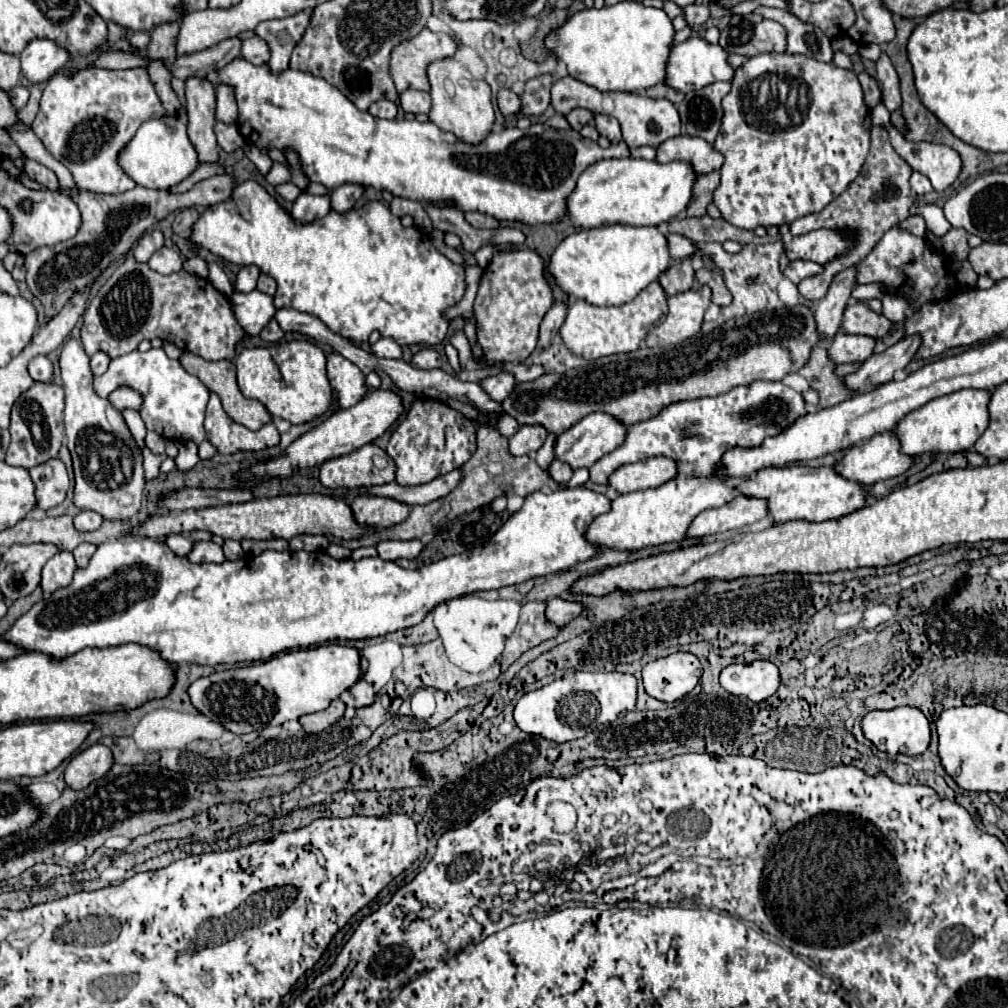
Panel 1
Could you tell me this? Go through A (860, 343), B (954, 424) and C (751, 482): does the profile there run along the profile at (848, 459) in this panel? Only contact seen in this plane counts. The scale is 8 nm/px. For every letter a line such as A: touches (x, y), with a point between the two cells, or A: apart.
A: apart
B: touches (899, 447)
C: touches (846, 478)

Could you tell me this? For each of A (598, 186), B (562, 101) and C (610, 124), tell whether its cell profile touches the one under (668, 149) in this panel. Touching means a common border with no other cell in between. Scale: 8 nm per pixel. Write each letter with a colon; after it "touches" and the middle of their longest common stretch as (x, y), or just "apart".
A: touches (680, 160)
B: touches (668, 138)
C: apart

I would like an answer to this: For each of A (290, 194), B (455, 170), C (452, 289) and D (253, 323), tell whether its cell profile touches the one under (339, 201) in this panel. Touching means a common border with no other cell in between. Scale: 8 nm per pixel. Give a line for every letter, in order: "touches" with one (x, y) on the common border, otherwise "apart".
A: apart
B: touches (347, 183)
C: touches (343, 212)
D: apart

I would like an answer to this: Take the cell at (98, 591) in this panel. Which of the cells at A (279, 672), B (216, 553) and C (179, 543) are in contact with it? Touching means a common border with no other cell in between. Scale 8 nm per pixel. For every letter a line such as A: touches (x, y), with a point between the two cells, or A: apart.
A: touches (295, 649)
B: touches (204, 562)
C: touches (174, 552)

